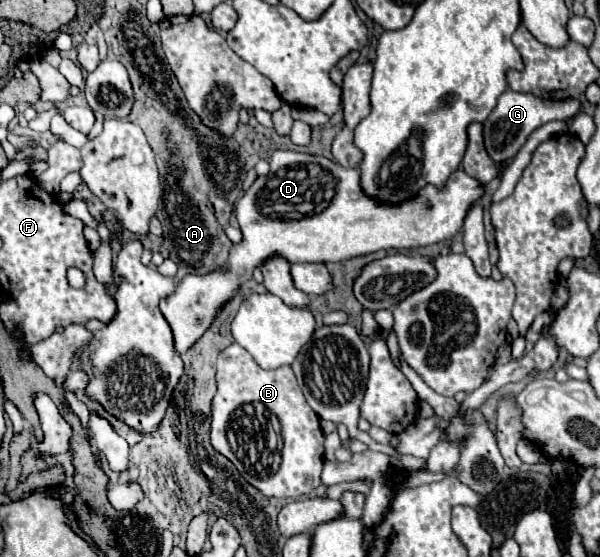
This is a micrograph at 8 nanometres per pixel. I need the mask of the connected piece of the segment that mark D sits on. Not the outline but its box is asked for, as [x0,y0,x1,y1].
[160,150,476,352]

